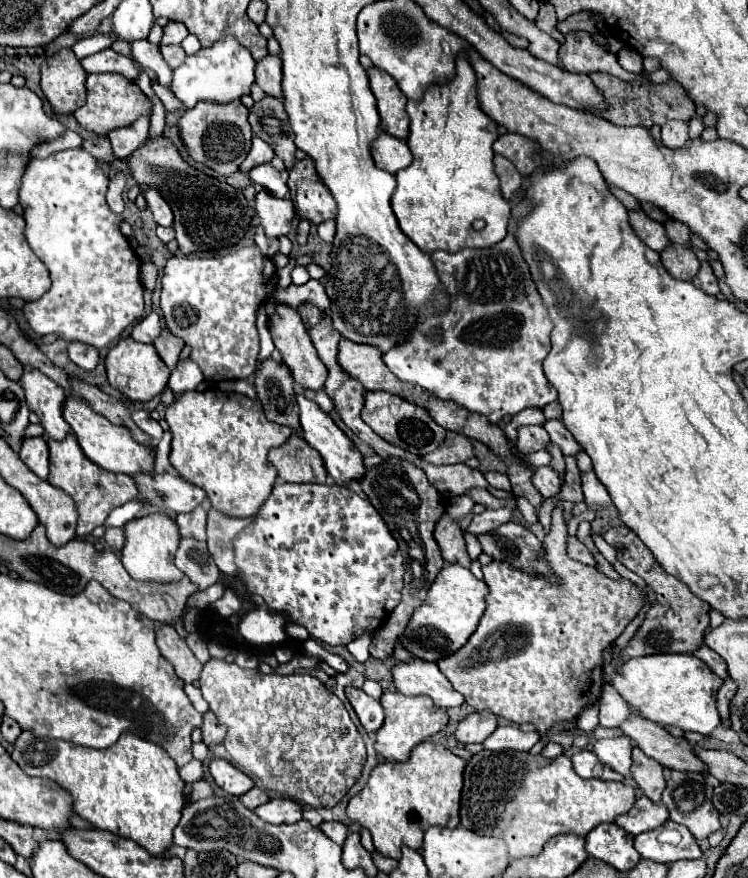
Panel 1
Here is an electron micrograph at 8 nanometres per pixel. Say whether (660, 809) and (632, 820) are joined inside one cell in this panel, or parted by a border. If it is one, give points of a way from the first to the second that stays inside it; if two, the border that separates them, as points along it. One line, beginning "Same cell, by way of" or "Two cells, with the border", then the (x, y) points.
Same cell, by way of (645, 814)

